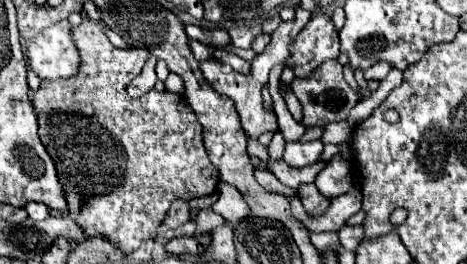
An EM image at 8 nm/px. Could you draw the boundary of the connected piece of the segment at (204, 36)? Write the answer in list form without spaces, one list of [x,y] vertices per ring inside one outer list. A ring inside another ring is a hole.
[[[187,25],[187,37],[193,39],[193,41],[199,41],[203,45],[209,45],[209,47],[219,47],[219,49],[227,49],[231,47],[231,37],[227,31],[223,29],[213,29],[213,31],[207,31],[207,29],[201,29],[201,27],[195,27],[195,25]]]

